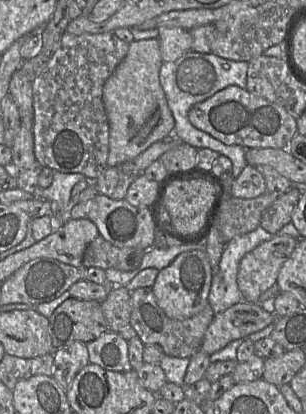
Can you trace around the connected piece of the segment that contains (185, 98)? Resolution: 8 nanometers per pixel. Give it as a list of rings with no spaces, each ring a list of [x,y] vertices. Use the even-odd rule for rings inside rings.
[[[190,50],[175,61],[163,62],[159,72],[160,85],[175,122],[173,136],[196,149],[208,148],[216,151],[219,155],[228,157],[232,162],[233,178],[238,177],[247,165],[245,148],[239,145],[226,145],[195,128],[188,119],[188,112],[193,105],[204,101],[228,86],[236,85],[246,89],[247,70],[248,62],[229,60],[212,53],[198,53]]]

